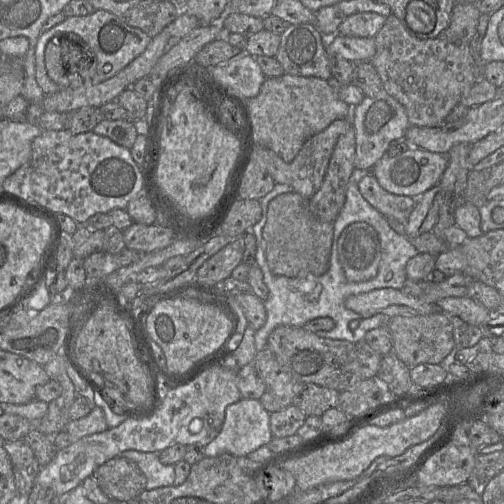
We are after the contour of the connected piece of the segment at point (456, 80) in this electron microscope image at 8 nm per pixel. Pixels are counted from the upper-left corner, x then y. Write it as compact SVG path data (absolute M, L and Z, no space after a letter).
M394 14L386 17L385 24L373 39L376 53L370 62L381 78L383 89L405 108L411 126L435 128L443 125L452 109L481 79L481 69L473 59L469 46L455 45L443 36L434 39L416 38L408 33Z

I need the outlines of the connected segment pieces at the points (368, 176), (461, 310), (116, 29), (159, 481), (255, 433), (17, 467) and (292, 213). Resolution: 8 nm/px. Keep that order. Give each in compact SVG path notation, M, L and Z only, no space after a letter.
M358 171L358 174L360 175L358 188L361 195L382 215L397 219L406 228L408 218L416 205L416 199L386 191L369 171Z
M446 297L436 302L440 311L447 315L455 315L464 322L480 326L492 318L492 312L480 303L468 297Z
M96 10L94 13L86 16L66 17L60 24L41 33L36 44L35 78L45 95L53 94L60 90L59 85L49 77L44 61L47 43L59 33L74 33L78 35L88 46L86 59L89 59L89 55L92 58L94 58L94 55L96 56L96 69L92 83L100 83L115 76L136 57L142 54L152 39L139 28L129 26L122 18L106 10Z
M126 450L117 457L130 459L139 466L147 479L146 490L174 485L174 465L162 464L159 460L159 453Z
M241 398L230 404L225 410L225 419L217 437L204 447L205 457L216 457L230 454L244 457L272 440L270 430L270 413L263 407L259 399Z
M24 439L5 441L4 449L11 460L19 496L28 496L41 469L32 449Z
M293 191L272 199L267 208L263 239L270 270L292 279L319 278L329 270L334 243L333 223L318 219L309 209L308 200Z

